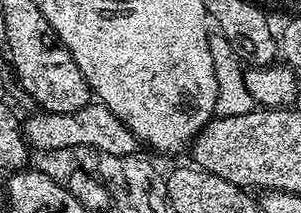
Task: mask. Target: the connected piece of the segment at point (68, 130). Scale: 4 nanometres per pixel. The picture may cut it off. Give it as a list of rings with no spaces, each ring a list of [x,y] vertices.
[[[92,100],[86,106],[77,108],[75,112],[34,112],[22,119],[23,137],[32,151],[35,150],[67,150],[79,146],[98,150],[100,155],[107,154],[115,160],[136,153],[140,149],[139,137],[131,131],[104,102]]]

